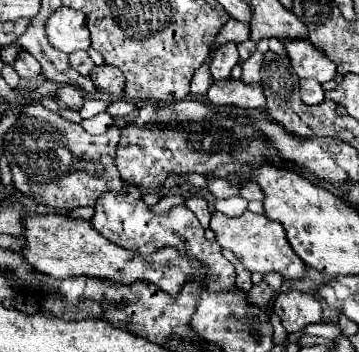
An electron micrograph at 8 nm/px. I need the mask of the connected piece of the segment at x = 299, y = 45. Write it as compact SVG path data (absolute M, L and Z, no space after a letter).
M297 38L285 42L285 50L299 78L313 78L317 82L327 82L335 78L335 64L327 60L327 56L319 48L315 48L311 40Z

